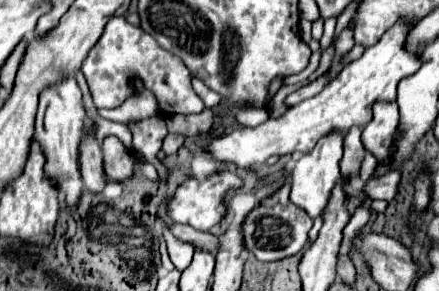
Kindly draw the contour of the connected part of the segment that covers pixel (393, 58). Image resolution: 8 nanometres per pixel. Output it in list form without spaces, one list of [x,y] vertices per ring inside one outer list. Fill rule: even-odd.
[[[400,17],[382,37],[376,45],[368,47],[364,55],[352,63],[348,63],[340,77],[332,81],[332,85],[326,85],[320,93],[314,97],[290,107],[284,115],[278,119],[268,119],[262,125],[250,129],[250,127],[238,127],[232,133],[226,133],[206,145],[206,151],[214,157],[218,163],[232,163],[238,169],[256,169],[260,167],[270,155],[286,155],[294,151],[308,153],[316,145],[328,129],[350,129],[352,125],[364,127],[368,121],[372,121],[372,105],[376,101],[394,101],[396,99],[396,87],[400,79],[410,77],[420,69],[422,61],[420,55],[406,51],[406,39],[412,25]]]

